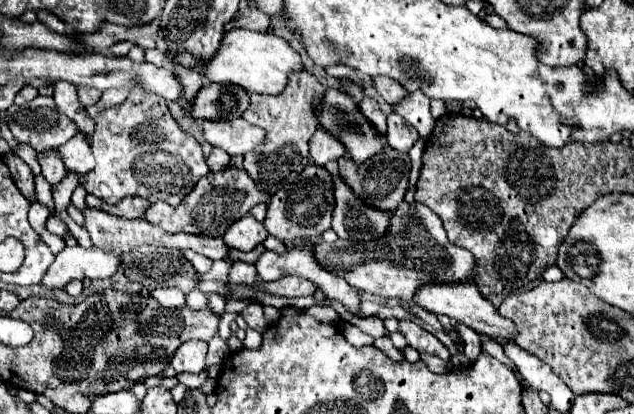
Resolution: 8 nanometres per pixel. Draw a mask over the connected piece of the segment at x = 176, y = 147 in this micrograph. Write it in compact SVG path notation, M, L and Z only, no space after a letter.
M137 89L121 105L111 107L95 117L93 155L95 169L85 175L74 175L73 183L82 185L87 189L87 193L93 193L105 203L117 203L127 195L139 195L151 203L161 199L169 205L177 205L197 185L197 181L209 173L201 145L193 135L181 129L181 125L169 113L165 101L155 95L145 95Z

